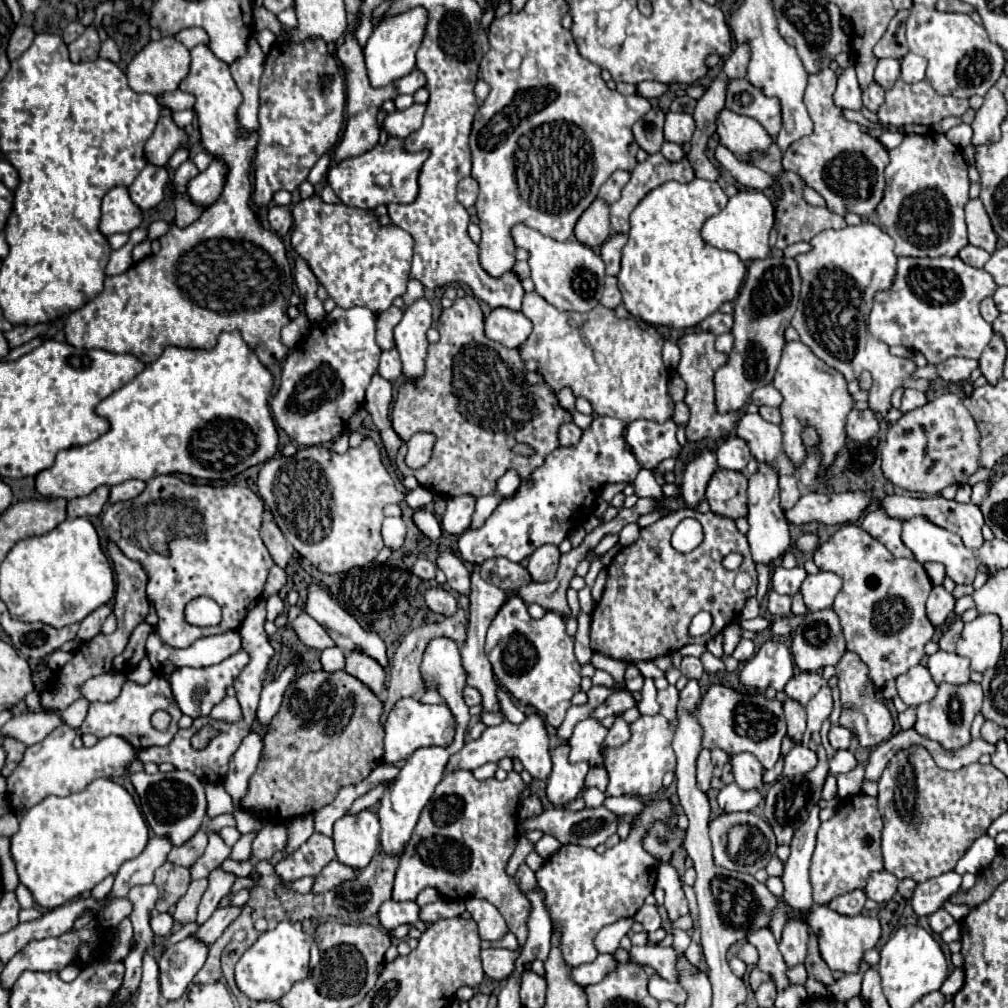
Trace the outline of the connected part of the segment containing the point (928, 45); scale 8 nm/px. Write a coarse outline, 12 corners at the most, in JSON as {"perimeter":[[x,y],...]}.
{"perimeter":[[913,4],[909,50],[927,82],[985,96],[1005,54],[969,14]]}

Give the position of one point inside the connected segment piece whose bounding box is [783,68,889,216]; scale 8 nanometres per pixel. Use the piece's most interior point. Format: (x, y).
(845, 165)

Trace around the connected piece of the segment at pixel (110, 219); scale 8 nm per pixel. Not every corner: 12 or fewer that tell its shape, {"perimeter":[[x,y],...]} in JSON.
{"perimeter":[[125,186],[103,196],[99,232],[111,236],[141,224]]}

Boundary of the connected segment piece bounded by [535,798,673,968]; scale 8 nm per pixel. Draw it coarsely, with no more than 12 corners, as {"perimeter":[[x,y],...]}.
{"perimeter":[[669,798],[643,804],[603,854],[561,846],[535,872],[569,966],[655,888],[643,848]]}

